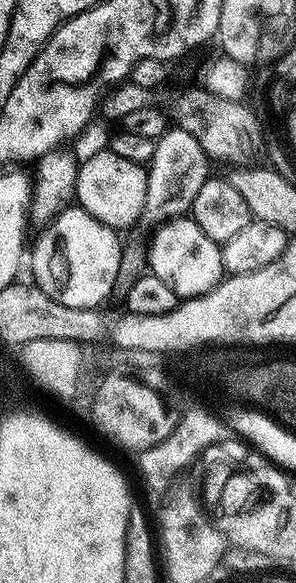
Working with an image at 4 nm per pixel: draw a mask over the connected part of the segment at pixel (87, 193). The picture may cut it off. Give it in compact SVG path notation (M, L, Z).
M104 147L97 153L90 154L85 161L83 158L79 167L75 204L94 215L94 219L98 219L106 227L117 231L132 229L146 207L147 168L138 163L130 163L130 159L122 159L122 155L114 155L111 147Z

